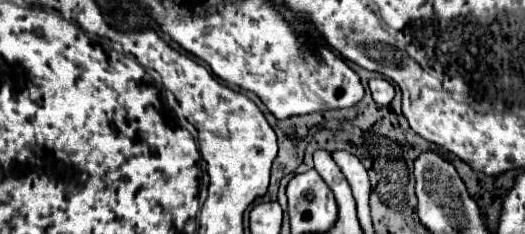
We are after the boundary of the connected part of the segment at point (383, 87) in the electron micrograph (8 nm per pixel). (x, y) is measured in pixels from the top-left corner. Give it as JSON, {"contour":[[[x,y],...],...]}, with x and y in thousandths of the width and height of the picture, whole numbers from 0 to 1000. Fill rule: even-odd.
{"contour":[[[730,329],[703,338],[703,380],[707,380],[710,432],[714,432],[718,449],[741,449],[741,440],[749,432],[749,415],[752,415],[749,363],[745,363],[737,338],[730,338]]]}

